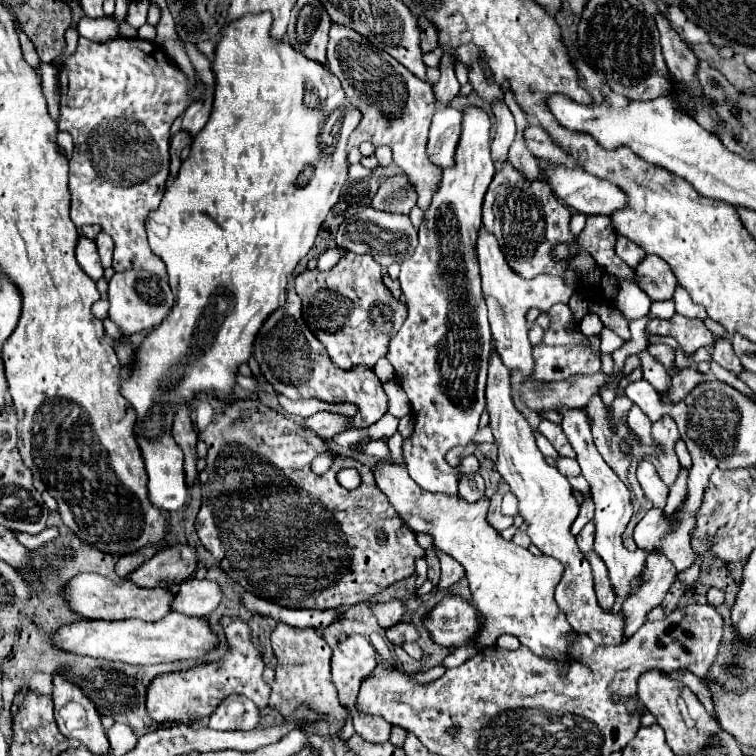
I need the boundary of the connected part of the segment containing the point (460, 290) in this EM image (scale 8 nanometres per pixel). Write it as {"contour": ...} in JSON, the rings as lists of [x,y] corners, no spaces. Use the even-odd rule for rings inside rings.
{"contour":[[[465,106],[461,122],[461,138],[457,144],[455,166],[441,170],[439,188],[431,200],[431,206],[425,210],[425,218],[419,226],[419,246],[411,258],[401,264],[401,290],[409,310],[409,316],[401,330],[393,336],[387,350],[387,360],[393,364],[399,384],[411,400],[415,428],[409,438],[403,440],[403,460],[409,470],[409,476],[427,492],[457,494],[461,475],[477,473],[480,463],[475,455],[469,455],[458,467],[449,466],[445,452],[453,446],[463,446],[473,440],[477,432],[479,416],[485,408],[485,380],[491,354],[491,330],[487,322],[487,306],[481,292],[479,264],[475,254],[477,226],[481,224],[481,204],[487,192],[487,186],[495,174],[495,162],[489,154],[491,142],[491,122],[483,108]]]}

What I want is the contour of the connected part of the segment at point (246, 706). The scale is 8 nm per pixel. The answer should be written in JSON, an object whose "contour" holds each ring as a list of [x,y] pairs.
{"contour":[[[231,694],[209,716],[213,730],[253,730],[259,724],[259,708],[245,696]]]}

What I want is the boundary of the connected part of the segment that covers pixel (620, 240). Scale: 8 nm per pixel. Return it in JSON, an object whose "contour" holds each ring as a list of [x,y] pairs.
{"contour":[[[617,234],[617,244],[615,244],[615,252],[617,256],[627,264],[627,266],[637,266],[639,260],[643,260],[645,250],[641,250],[635,242],[629,242],[629,238],[625,238],[623,234]]]}

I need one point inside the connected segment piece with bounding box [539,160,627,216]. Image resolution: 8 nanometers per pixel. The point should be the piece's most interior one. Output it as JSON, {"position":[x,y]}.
{"position":[579,190]}

